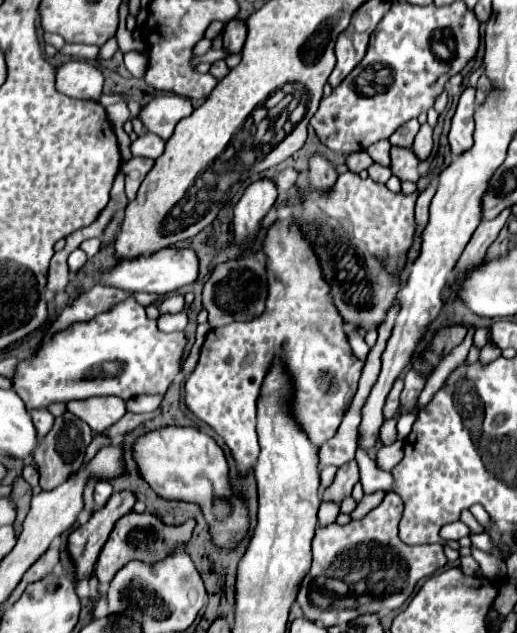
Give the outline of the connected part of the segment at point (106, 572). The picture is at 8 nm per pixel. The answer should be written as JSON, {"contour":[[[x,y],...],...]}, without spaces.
{"contour":[[[128,512],[124,514],[114,530],[108,536],[108,542],[102,546],[102,552],[96,560],[96,576],[98,582],[110,582],[114,578],[114,574],[130,560],[144,560],[144,562],[156,562],[162,560],[168,550],[172,550],[176,544],[186,544],[186,540],[192,534],[194,524],[186,522],[182,526],[166,526],[164,522],[160,522],[156,516],[152,514],[138,514],[138,512]]]}

